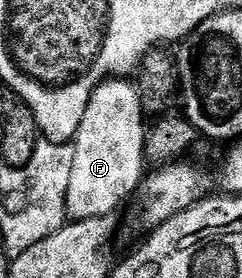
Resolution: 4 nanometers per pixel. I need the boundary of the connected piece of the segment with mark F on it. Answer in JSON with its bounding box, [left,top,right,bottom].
[67,77,145,220]

